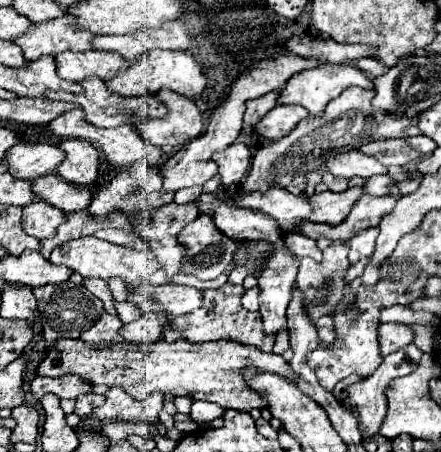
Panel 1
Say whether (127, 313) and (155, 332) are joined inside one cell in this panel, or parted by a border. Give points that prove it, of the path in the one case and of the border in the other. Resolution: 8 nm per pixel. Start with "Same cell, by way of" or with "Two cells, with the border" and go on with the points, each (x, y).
Two cells, with the border (123, 324), (135, 322), (136, 320), (138, 320), (138, 318), (140, 318), (140, 316), (143, 315)

